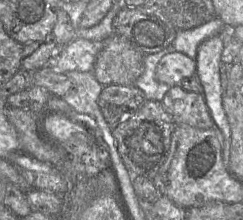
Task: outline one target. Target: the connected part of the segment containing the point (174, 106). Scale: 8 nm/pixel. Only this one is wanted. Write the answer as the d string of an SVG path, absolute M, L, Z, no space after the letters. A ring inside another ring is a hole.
M176 85L165 94L161 103L176 124L186 124L202 130L215 126L204 94L189 92Z

